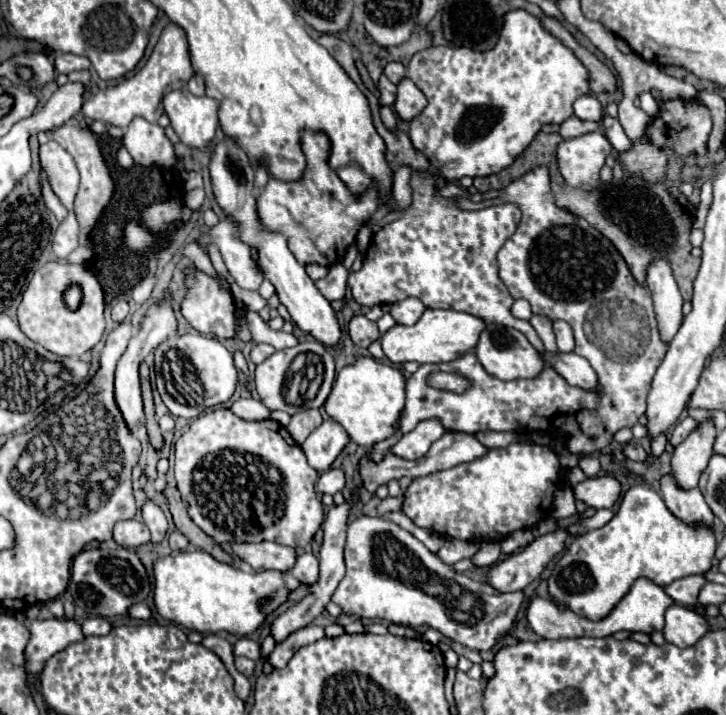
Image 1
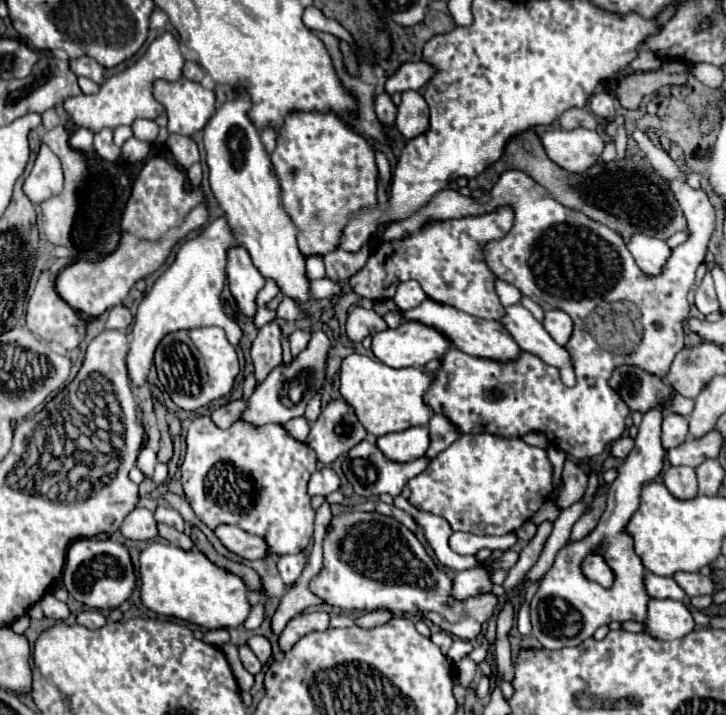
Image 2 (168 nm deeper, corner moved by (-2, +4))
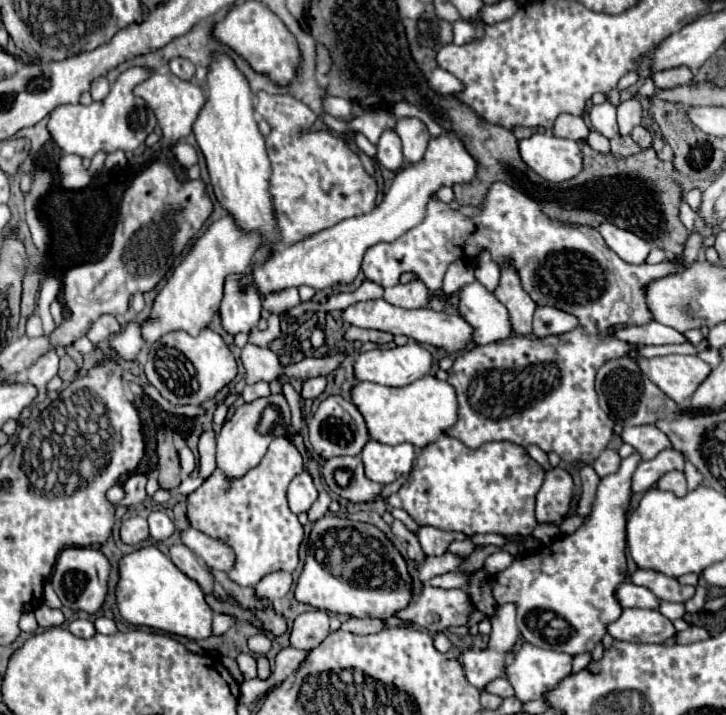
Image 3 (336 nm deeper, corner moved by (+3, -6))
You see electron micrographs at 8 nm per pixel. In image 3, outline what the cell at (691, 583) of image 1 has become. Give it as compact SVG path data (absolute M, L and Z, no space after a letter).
M625 581L617 587L619 603L627 607L643 607L643 609L659 609L659 599L647 587L637 587L631 581Z

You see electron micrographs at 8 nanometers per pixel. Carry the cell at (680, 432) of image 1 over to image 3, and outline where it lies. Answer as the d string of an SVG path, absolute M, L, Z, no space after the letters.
M641 425L641 427L625 427L621 439L629 443L635 451L641 453L643 461L653 459L663 449L671 447L669 437L655 425Z

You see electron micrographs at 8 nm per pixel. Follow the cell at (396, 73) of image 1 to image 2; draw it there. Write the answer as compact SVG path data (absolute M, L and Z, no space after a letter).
M420 61L420 63L404 63L400 67L400 71L396 71L388 81L386 81L386 87L384 91L388 95L394 95L394 93L404 93L408 89L414 89L418 91L420 87L424 87L434 75L436 75L436 67L426 63L426 61Z

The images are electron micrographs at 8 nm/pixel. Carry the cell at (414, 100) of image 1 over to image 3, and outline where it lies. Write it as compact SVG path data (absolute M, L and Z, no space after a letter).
M403 117L395 125L395 133L403 141L405 163L417 163L423 159L423 153L429 143L429 131L425 123L417 117Z

